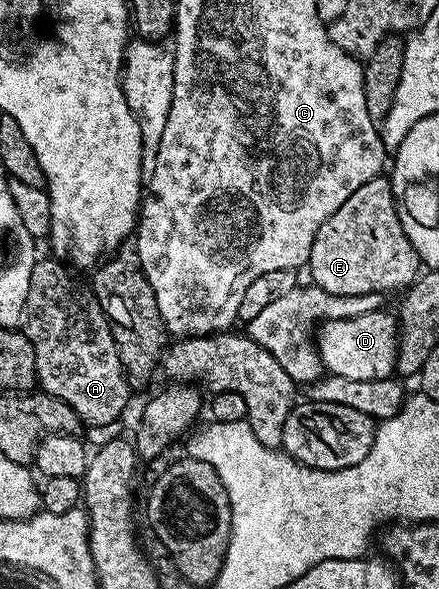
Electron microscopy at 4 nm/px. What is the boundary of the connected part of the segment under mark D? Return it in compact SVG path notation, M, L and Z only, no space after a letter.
M387 310L367 312L349 320L329 320L318 332L320 360L331 375L342 378L389 379L396 372L397 347L398 320Z

